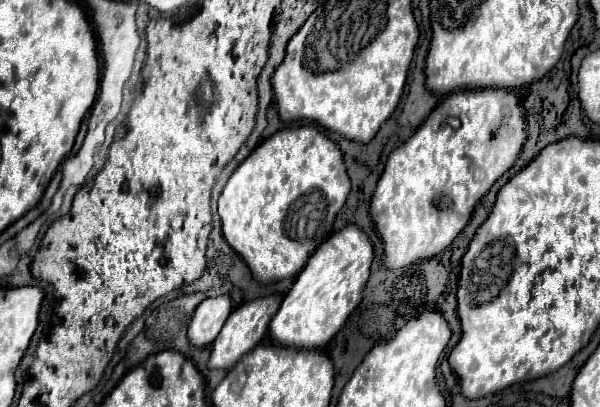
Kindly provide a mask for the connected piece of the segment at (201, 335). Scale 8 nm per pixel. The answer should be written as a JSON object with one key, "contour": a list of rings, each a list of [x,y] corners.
{"contour":[[[228,295],[204,299],[194,309],[194,317],[188,325],[188,341],[196,347],[212,345],[212,341],[220,333],[224,321],[228,319],[230,311],[232,311],[232,305],[230,305]]]}

